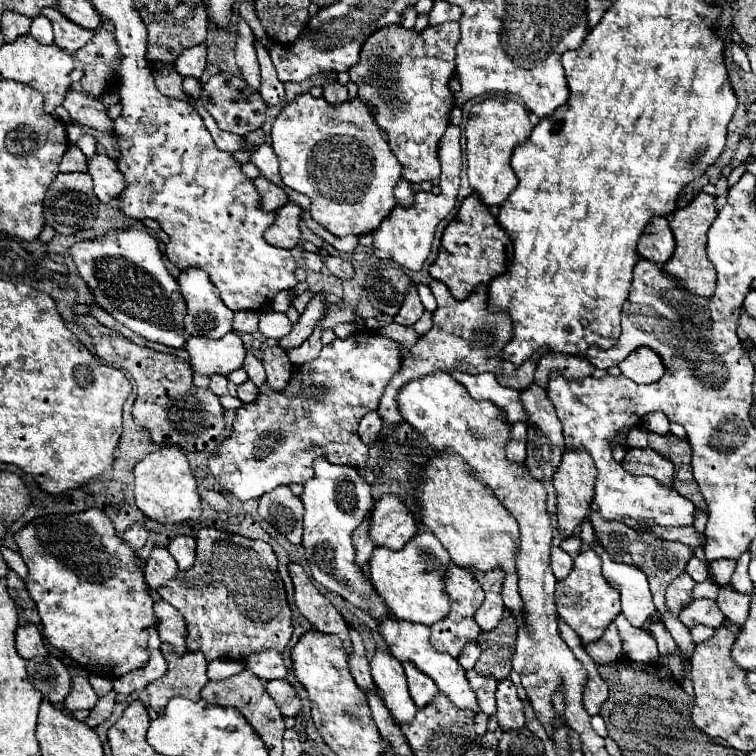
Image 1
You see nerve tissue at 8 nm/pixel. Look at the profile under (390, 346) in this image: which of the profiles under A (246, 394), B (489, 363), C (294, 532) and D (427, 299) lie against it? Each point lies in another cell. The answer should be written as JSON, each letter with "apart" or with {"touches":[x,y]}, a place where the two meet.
{"A":{"touches":[254,400]},"B":{"touches":[388,383]},"C":{"touches":[272,490]},"D":"apart"}

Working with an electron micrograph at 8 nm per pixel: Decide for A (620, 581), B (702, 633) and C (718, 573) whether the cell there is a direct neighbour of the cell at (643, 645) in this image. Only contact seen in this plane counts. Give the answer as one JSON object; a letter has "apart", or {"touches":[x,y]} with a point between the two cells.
{"A":{"touches":[630,621]},"B":"apart","C":"apart"}

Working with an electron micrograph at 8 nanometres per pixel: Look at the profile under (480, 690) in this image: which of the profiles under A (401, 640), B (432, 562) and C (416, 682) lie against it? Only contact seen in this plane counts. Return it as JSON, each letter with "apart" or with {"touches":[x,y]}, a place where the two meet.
{"A":{"touches":[472,691]},"B":"apart","C":"apart"}

